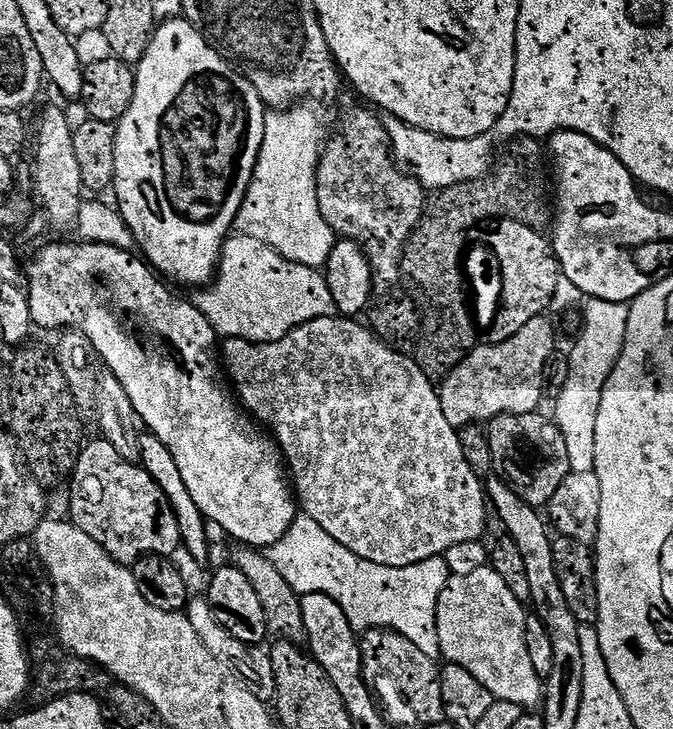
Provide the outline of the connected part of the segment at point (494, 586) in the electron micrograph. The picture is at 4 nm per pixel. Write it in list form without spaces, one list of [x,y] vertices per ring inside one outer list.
[[[485,566],[473,572],[472,574],[455,576],[449,575],[446,586],[442,590],[442,594],[438,598],[438,642],[440,643],[440,656],[449,664],[457,664],[466,670],[470,670],[470,674],[474,674],[474,678],[478,678],[478,682],[482,682],[482,686],[486,686],[486,690],[490,690],[490,694],[496,700],[505,700],[508,703],[518,703],[524,710],[532,710],[532,708],[541,703],[545,699],[545,681],[540,676],[538,670],[534,668],[534,662],[531,661],[530,650],[527,649],[526,622],[529,613],[524,612],[524,608],[520,605],[517,589],[512,588],[506,578],[502,578],[502,574],[498,574],[495,568]]]

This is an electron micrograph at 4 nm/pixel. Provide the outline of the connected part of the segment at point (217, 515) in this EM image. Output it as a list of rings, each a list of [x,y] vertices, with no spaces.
[[[77,243],[52,244],[33,258],[29,268],[27,265],[26,293],[33,325],[80,330],[94,346],[103,367],[121,383],[139,423],[170,450],[190,489],[190,498],[198,502],[198,510],[202,510],[209,525],[217,524],[226,535],[237,540],[237,545],[271,548],[296,520],[298,501],[280,445],[246,414],[222,379],[217,353],[216,356],[212,353],[212,343],[218,340],[216,331],[191,299],[179,300],[139,255],[114,245]]]

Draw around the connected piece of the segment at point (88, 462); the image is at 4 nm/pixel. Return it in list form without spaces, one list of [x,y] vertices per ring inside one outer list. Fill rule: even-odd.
[[[97,438],[90,446],[86,446],[86,450],[82,450],[76,468],[72,471],[70,483],[71,523],[92,535],[119,564],[131,566],[143,556],[172,558],[176,551],[181,551],[178,518],[166,494],[162,494],[162,486],[158,486],[158,482],[154,482],[154,478],[150,478],[148,471],[139,463],[122,458],[107,440]],[[114,520],[130,520],[130,530],[136,530],[136,544],[142,544],[142,548],[136,548],[134,536],[126,536],[126,540],[108,540],[112,534],[122,530],[114,528]]]

